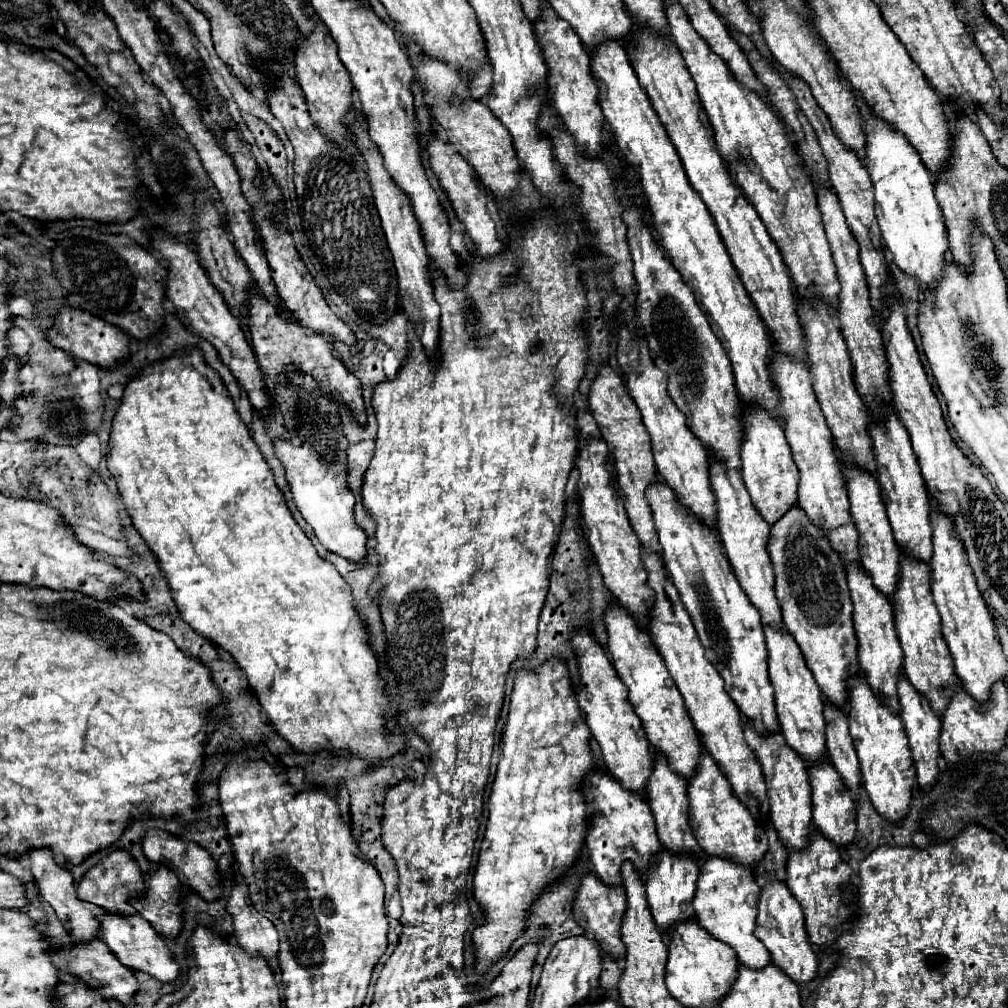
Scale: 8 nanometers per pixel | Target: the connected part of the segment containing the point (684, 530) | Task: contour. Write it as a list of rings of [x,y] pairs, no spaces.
[[[657,481],[647,489],[647,501],[653,509],[665,569],[693,619],[707,659],[715,665],[725,681],[725,691],[735,701],[739,711],[751,721],[757,733],[781,733],[773,707],[773,687],[769,687],[767,651],[759,611],[739,587],[739,581],[735,579],[723,553],[719,535],[689,515],[689,511],[677,503],[675,493],[663,481]]]

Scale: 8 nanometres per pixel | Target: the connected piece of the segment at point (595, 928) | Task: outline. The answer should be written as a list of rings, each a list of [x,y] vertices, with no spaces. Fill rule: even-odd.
[[[587,875],[577,891],[575,907],[573,907],[573,917],[575,921],[595,939],[601,943],[601,949],[605,955],[611,959],[621,959],[625,957],[625,943],[621,943],[621,919],[625,913],[625,889],[621,887],[605,887],[603,881],[599,881],[593,875]]]

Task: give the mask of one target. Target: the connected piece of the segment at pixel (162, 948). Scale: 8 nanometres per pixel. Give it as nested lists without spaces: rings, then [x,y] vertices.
[[[103,915],[101,917],[101,935],[109,949],[115,953],[115,957],[133,971],[143,971],[155,977],[161,983],[173,983],[181,975],[181,967],[173,959],[173,953],[165,945],[163,937],[155,933],[155,929],[141,919],[141,915]]]

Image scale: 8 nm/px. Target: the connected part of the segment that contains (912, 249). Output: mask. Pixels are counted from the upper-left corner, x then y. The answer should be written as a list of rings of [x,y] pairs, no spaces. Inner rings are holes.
[[[863,107],[865,111],[865,135],[867,135],[867,171],[871,175],[875,187],[875,213],[879,227],[883,231],[883,243],[893,255],[893,263],[913,277],[921,291],[933,289],[945,277],[945,255],[949,251],[947,231],[941,215],[941,207],[933,193],[935,179],[925,169],[921,159],[917,159],[917,151],[909,145],[909,141],[897,133],[889,123],[875,119],[875,115]]]

